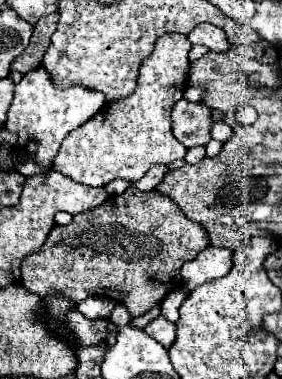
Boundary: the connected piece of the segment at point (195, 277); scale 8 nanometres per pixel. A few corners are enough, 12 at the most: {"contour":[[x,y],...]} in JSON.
{"contour":[[207,246],[183,264],[187,290],[231,270],[231,250]]}

